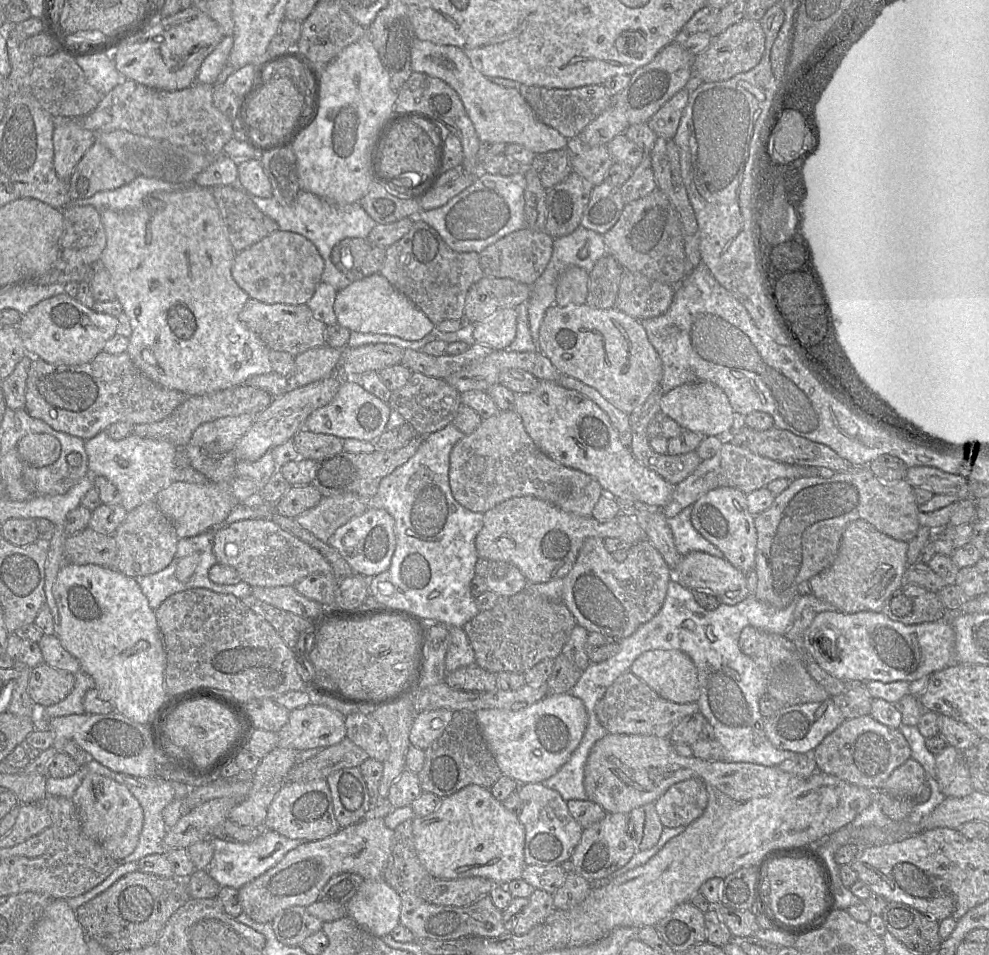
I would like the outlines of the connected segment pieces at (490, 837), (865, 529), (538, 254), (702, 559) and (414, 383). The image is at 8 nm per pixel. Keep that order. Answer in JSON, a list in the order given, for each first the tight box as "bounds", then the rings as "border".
[{"bounds":[412,785,526,886],"border":[[[469,785],[458,792],[442,798],[441,803],[437,809],[425,816],[415,817],[412,820],[412,832],[415,850],[419,861],[428,871],[428,873],[435,879],[448,880],[448,879],[461,879],[468,877],[482,877],[492,880],[497,886],[506,886],[512,880],[520,879],[523,869],[526,866],[524,861],[524,844],[525,844],[525,828],[520,822],[518,815],[506,809],[502,802],[498,801],[490,792],[488,788],[479,785]]]},{"bounds":[808,520,908,612],"border":[[[854,520],[843,531],[833,563],[808,580],[812,593],[840,612],[881,612],[885,600],[906,581],[908,546],[907,542],[878,531],[866,520]]]},{"bounds":[480,227,554,286],"border":[[[526,227],[508,234],[480,252],[480,266],[485,276],[509,278],[532,286],[551,259],[553,242],[554,238],[546,231],[534,231]]]},{"bounds":[672,551,749,605],"border":[[[693,551],[681,557],[672,571],[672,577],[681,586],[692,591],[703,590],[717,597],[720,603],[735,605],[749,596],[746,574],[734,567],[724,557],[719,558],[705,552]]]},{"bounds":[388,372,462,436],"border":[[[412,372],[404,387],[392,391],[388,404],[391,409],[401,414],[418,435],[427,436],[443,429],[454,420],[458,408],[462,404],[460,395],[461,393],[447,384],[444,379]]]}]

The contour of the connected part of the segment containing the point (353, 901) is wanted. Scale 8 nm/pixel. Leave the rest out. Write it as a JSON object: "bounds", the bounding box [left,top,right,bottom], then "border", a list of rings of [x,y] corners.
{"bounds":[346,879,400,939],"border":[[[365,879],[346,904],[346,916],[380,939],[400,924],[400,910],[399,894],[384,879]]]}

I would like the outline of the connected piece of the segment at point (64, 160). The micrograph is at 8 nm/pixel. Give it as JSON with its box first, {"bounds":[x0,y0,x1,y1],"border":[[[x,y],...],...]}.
{"bounds":[52,119,96,181],"border":[[[59,119],[52,139],[54,169],[60,179],[67,181],[85,152],[95,143],[96,133],[83,128],[78,119]]]}

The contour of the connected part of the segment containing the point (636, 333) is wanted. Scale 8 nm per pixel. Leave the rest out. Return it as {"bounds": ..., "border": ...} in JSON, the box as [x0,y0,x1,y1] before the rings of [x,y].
{"bounds":[538,304,663,415],"border":[[[585,304],[551,306],[545,314],[538,336],[538,351],[562,374],[595,388],[606,400],[630,415],[642,406],[650,394],[661,386],[663,362],[650,342],[642,323],[616,307],[596,309]]]}

